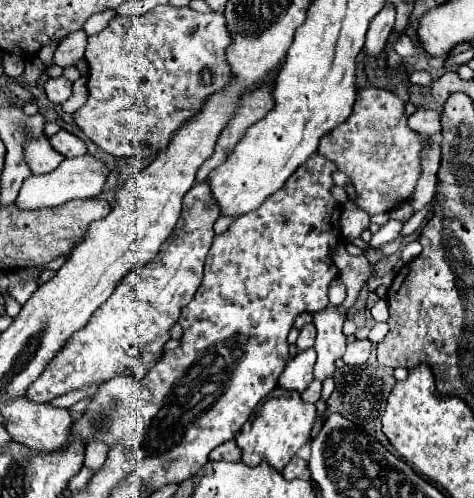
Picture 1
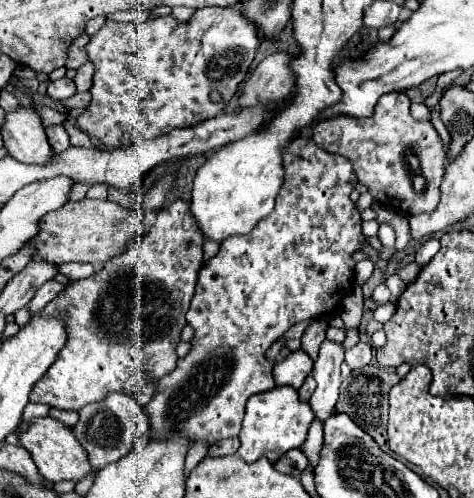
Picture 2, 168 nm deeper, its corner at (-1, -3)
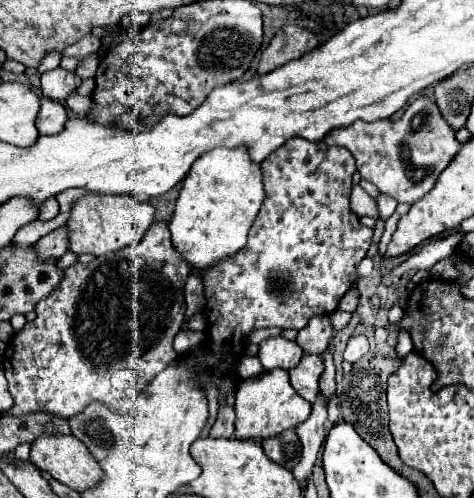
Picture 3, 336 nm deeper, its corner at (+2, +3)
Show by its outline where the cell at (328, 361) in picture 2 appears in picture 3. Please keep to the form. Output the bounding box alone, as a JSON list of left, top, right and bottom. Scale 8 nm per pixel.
[294,392,328,482]

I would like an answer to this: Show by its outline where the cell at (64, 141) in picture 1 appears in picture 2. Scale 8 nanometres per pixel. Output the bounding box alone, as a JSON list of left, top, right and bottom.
[47,124,69,152]

